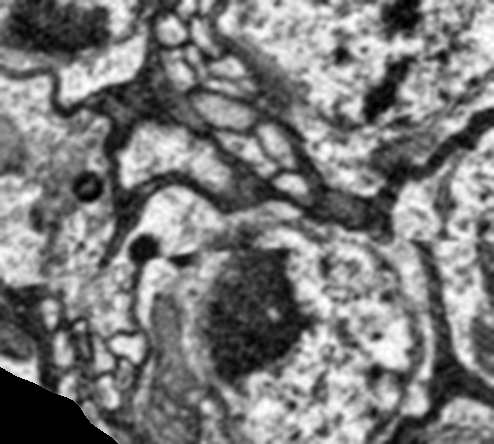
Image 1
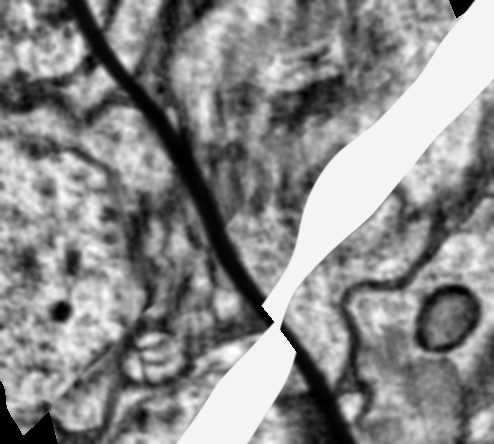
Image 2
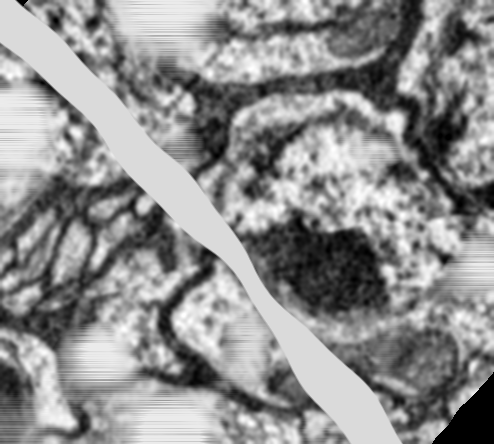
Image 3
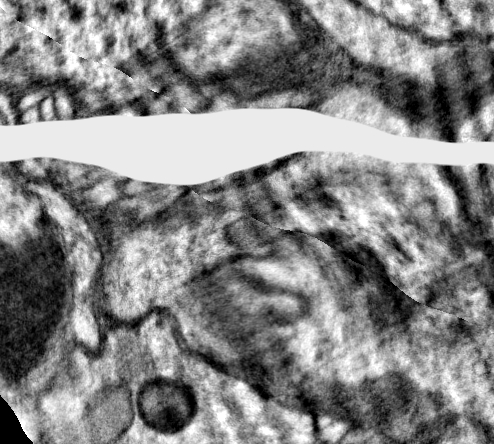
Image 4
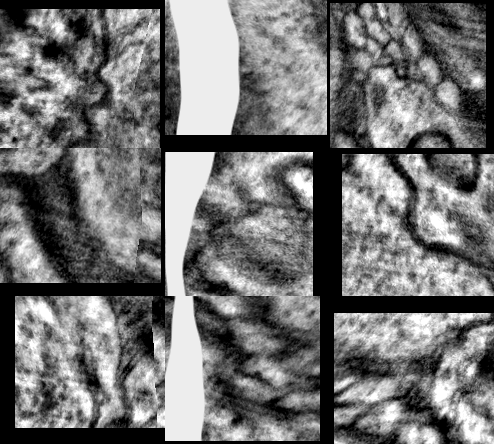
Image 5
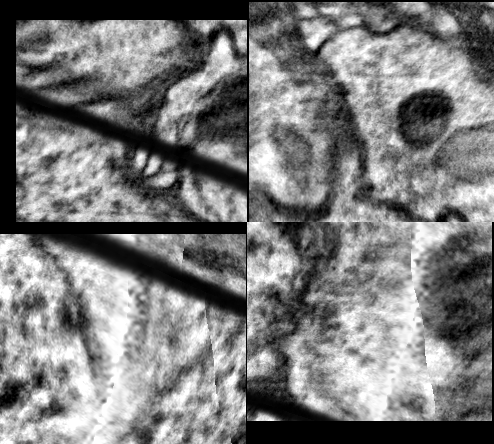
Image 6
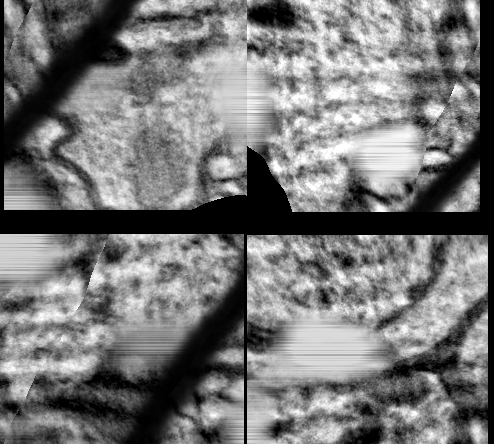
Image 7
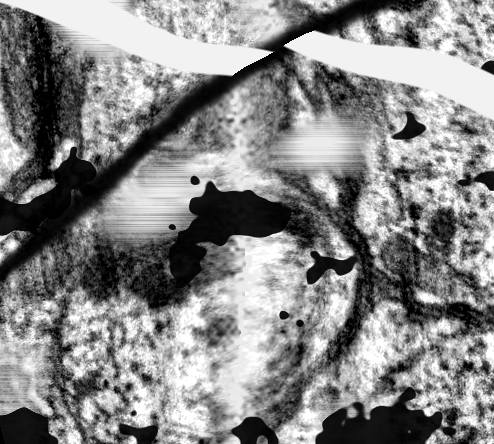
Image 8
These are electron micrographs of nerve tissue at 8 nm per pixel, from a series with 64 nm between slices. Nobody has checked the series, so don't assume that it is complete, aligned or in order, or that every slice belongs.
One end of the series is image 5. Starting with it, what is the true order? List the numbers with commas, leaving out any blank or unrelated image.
5, 2, 4, 6, 3, 1, 7, 8

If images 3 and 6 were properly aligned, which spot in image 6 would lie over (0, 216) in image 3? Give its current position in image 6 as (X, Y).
(83, 135)

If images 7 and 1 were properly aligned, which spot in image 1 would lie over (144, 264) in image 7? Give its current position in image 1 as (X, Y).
(343, 380)

